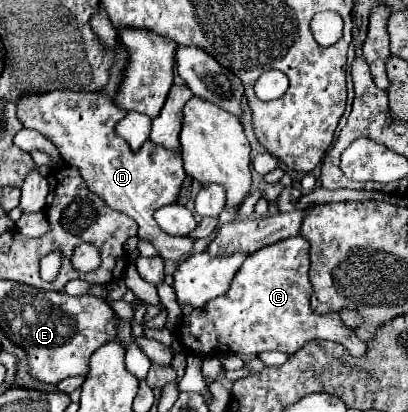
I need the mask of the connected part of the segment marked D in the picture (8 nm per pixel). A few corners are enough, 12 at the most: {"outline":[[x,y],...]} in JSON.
{"outline":[[106,92],[24,94],[18,120],[46,136],[90,192],[136,220],[164,260],[190,238],[154,212],[186,180],[180,150],[130,150]]}

